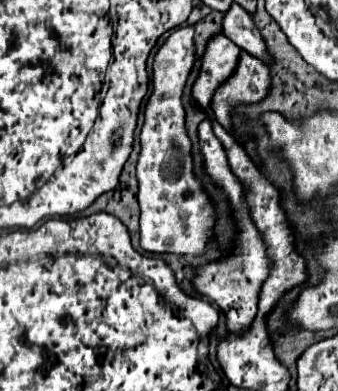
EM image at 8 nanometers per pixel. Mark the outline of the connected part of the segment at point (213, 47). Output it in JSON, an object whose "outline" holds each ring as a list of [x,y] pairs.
{"outline":[[[216,35],[208,43],[206,55],[202,59],[202,69],[200,69],[200,75],[198,75],[192,91],[194,91],[194,99],[202,105],[202,109],[212,119],[216,119],[210,109],[212,97],[214,97],[216,89],[222,83],[226,83],[232,77],[232,73],[236,71],[236,65],[240,61],[240,51],[242,49],[224,35]]]}

